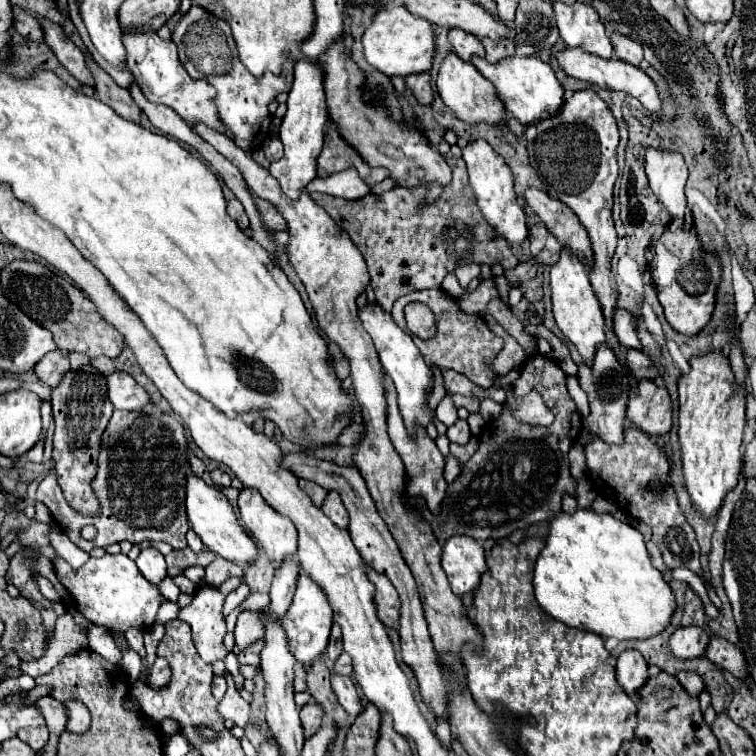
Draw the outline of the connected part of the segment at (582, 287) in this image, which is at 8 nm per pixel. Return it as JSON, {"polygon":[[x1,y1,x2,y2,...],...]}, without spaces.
{"polygon":[[565,247,559,255,559,261,553,263,549,279,551,279,549,283,551,283,551,303,553,303,555,321,561,333,577,347,583,361,591,363,597,345,605,343,605,333,603,333,605,317,601,311,601,303,589,283,589,269]]}

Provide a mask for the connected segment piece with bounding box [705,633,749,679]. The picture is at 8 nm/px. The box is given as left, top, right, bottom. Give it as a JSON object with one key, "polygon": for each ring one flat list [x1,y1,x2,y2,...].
{"polygon":[[711,633,709,645,705,649,705,657,711,663,717,663,719,667,723,667,725,671,731,671,733,675,739,675,743,679,749,677,749,669,747,669,741,649,737,649,733,643,729,643,727,639,723,639,719,635]]}

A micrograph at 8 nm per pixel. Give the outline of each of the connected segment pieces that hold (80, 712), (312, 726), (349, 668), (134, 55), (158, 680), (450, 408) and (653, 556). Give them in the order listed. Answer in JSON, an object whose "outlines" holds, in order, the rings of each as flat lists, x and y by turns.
{"outlines":[[[79,700,65,701,63,705,67,711,67,731,85,733,91,722,87,707]],[[309,701,309,703,301,709,301,723,303,723,305,739,309,739,311,735,317,733,317,729,321,727,323,715,325,715,325,713,321,711,321,707,317,707,315,701]],[[341,653,339,659,335,661,335,671,341,671,343,675,351,675,353,673,353,661,351,661,351,657]],[[123,31,123,43,127,49,127,67,133,71,137,85,145,93,145,97,153,103,163,103,171,109,175,109,189,125,191,123,205,123,213,129,219,129,225,133,217,119,217,109,213,105,213,87,205,83,203,79,193,79,181,65,177,57,177,45,173,41,163,41,157,31]],[[157,657,155,659,155,665,151,669,151,685,153,687,165,687,171,679,171,667,167,663,167,659,161,659]],[[445,397,445,399,437,405,437,419,439,419,441,423,445,423,447,427,457,421,457,407,453,405,451,397]],[[652,541,646,543,647,550,650,554,650,559,652,565,660,571,664,571,666,573,670,573,671,569,669,569,665,563,663,562,661,552,658,547]]]}

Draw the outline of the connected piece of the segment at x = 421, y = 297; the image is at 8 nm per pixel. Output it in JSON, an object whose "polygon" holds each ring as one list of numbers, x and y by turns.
{"polygon":[[427,289,427,291,413,291,409,295,403,295,401,299,397,299,397,303,393,305,391,317,399,327,405,327,405,319,403,319,403,307,411,301,421,301,425,303,433,315,435,315,435,323,437,323,437,333,431,339,419,339,417,335,411,335,415,345,419,347,419,351,423,353,425,361,431,365,437,365,439,369,455,369,459,373,463,373,465,377,469,377,473,383,477,383,479,387,493,387,495,381,495,373,493,371,479,371,479,361,481,359,493,359,501,347,503,347,503,339,497,337,483,321,483,317,479,315,465,315,459,309,453,309,453,297,449,297,447,293,443,293,441,289]]}

